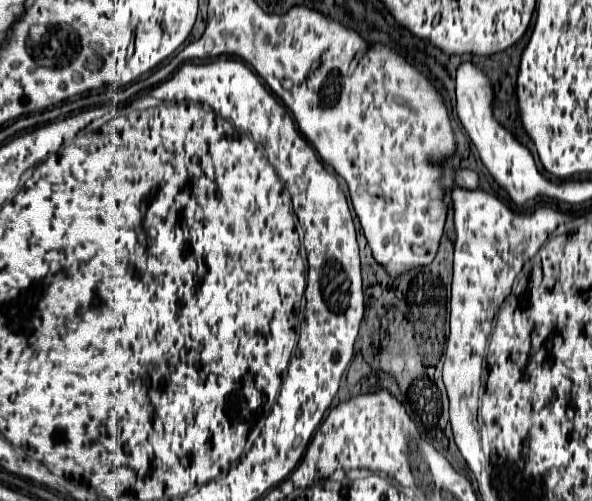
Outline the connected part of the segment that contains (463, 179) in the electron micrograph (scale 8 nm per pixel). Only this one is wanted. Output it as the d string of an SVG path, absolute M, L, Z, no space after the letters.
M459 170L457 172L457 184L465 190L477 190L479 188L479 176L473 170Z

